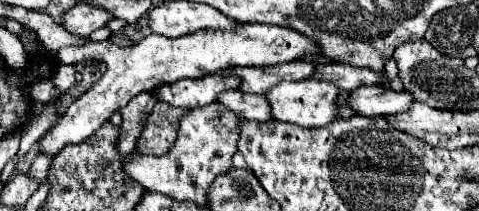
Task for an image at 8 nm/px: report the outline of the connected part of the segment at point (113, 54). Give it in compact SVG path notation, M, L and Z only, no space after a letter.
M237 23L233 29L203 29L193 35L183 37L145 37L143 41L131 47L115 47L113 43L85 43L81 47L63 47L57 51L59 63L79 63L89 59L99 59L107 65L105 75L85 91L79 99L71 103L71 107L63 113L63 117L49 129L49 133L41 139L39 153L57 155L63 147L83 143L89 135L93 135L117 109L123 109L129 99L143 91L151 91L159 83L173 83L183 77L203 77L217 73L227 67L267 67L275 63L289 63L303 55L317 53L315 43L297 31L287 27L267 25L267 23Z

